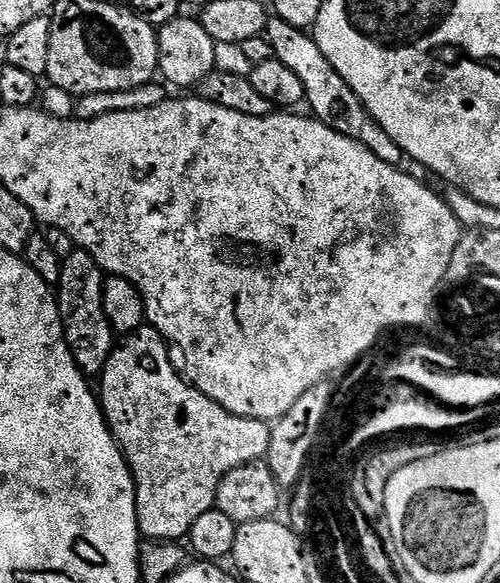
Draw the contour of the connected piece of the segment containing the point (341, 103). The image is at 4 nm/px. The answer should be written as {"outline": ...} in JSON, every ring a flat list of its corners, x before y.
{"outline":[[274,17,267,22,264,37,249,39,241,45,248,56,248,61,254,64,268,61,273,55,273,58,288,65,288,69,292,69,292,73,300,77,300,85,304,85,306,94,305,106,310,106,309,114,318,122,328,125,333,131,339,131,341,135,352,137,352,141,360,141,360,145,376,153,380,161,396,168,403,166,404,156,400,145,396,145,396,141,392,141,392,137,388,137,384,129,380,129,380,125,370,116,368,109,364,109,360,97,352,93,348,81,344,81,344,77,340,77,340,73,332,69,328,57,320,53,320,45,316,45,313,34,307,33,303,28,292,25,288,21]]}

